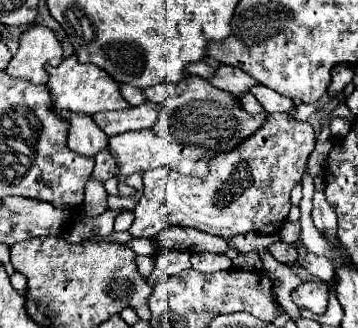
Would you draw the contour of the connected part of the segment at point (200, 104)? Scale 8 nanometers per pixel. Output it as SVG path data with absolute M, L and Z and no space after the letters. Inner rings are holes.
M198 75L186 77L176 85L162 83L150 89L142 89L146 101L172 101L170 111L160 111L158 121L144 131L128 131L122 135L114 135L108 141L112 155L118 161L118 179L126 181L132 173L146 173L160 165L170 165L170 169L190 175L190 177L204 177L208 173L208 161L214 159L218 153L226 153L238 147L242 141L252 137L262 123L266 121L268 113L262 111L258 115L250 115L244 111L240 99L230 95L222 89L214 89L210 81L204 81ZM170 119L172 119L172 133L170 133Z

